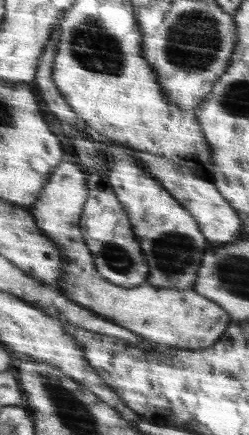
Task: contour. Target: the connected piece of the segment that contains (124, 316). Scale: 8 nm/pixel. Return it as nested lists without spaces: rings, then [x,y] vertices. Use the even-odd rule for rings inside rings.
[[[75,158],[63,161],[55,169],[50,183],[42,192],[41,200],[31,209],[43,231],[57,241],[71,264],[67,266],[69,274],[59,280],[56,286],[67,293],[71,299],[90,308],[107,319],[139,333],[149,343],[163,343],[187,349],[208,349],[225,338],[231,322],[230,312],[214,300],[203,296],[195,289],[183,290],[165,288],[145,283],[127,288],[102,276],[95,264],[94,254],[83,234],[83,213],[90,199],[89,171],[83,168]],[[75,160],[75,162],[73,162]]]

